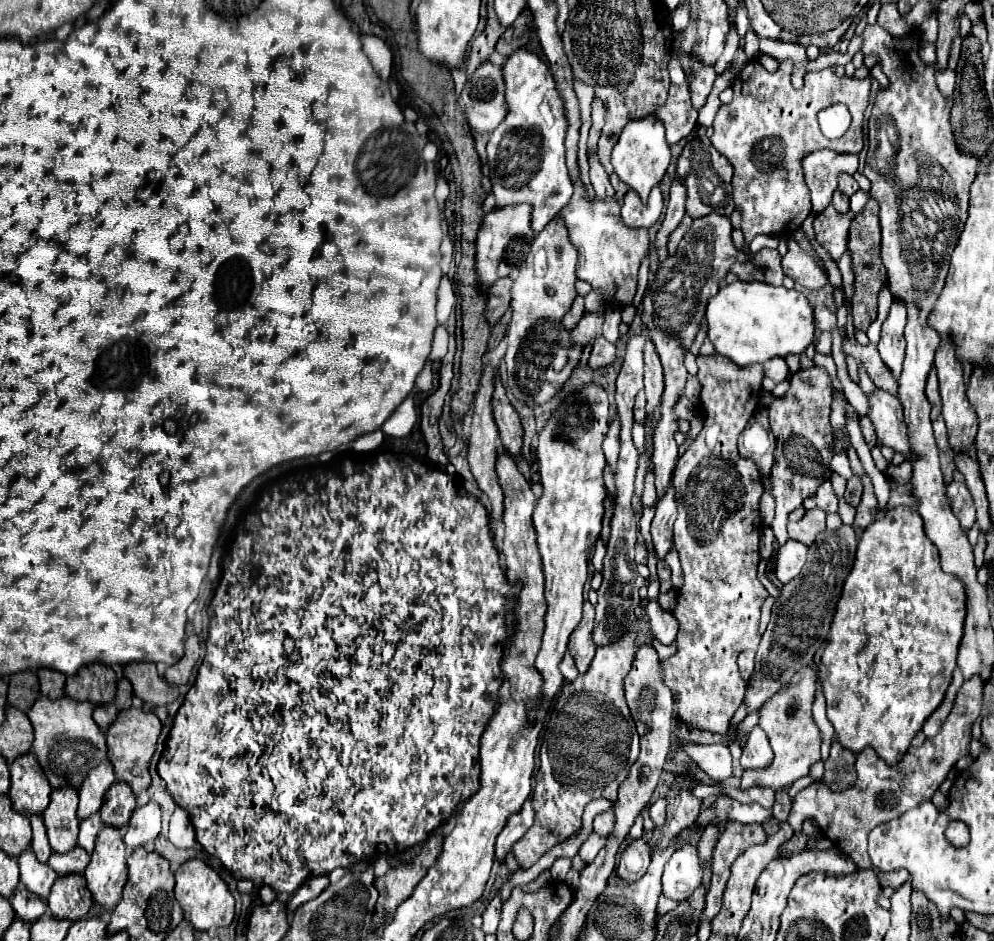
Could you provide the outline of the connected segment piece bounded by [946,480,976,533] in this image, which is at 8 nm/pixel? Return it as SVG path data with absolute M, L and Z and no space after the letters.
M952 481L947 486L946 497L951 503L953 513L957 515L961 529L969 533L975 522L976 511L972 508L972 497L963 481Z

